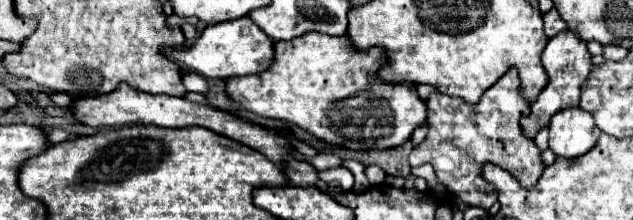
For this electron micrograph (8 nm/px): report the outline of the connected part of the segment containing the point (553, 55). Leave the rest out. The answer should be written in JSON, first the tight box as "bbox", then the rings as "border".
{"bbox":[521,30,591,138],"border":[[[565,30],[557,34],[555,38],[549,40],[547,48],[543,50],[543,66],[547,72],[547,86],[539,92],[537,100],[531,104],[531,114],[521,120],[521,128],[529,138],[535,138],[535,134],[549,124],[551,116],[563,108],[577,106],[579,104],[579,94],[581,94],[581,84],[587,80],[591,72],[591,54],[587,50],[587,42],[581,40],[575,32]]]}

